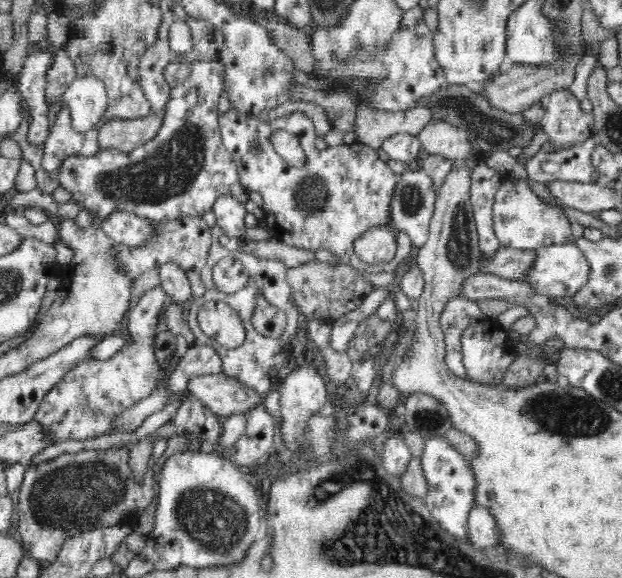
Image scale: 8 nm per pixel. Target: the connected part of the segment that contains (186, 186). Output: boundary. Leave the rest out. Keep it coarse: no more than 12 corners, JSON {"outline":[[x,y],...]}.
{"outline":[[219,60],[170,64],[154,140],[64,153],[52,175],[102,225],[198,217],[238,182]]}

